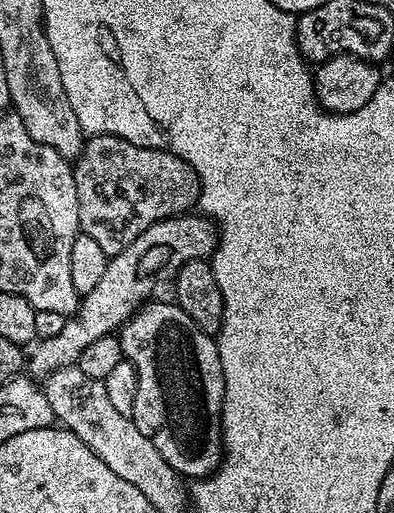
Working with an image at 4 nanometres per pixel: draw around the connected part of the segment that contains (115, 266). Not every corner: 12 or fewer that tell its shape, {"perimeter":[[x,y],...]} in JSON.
{"perimeter":[[184,213],[149,225],[108,258],[97,289],[26,374],[76,366],[190,259],[215,252],[216,224]]}

